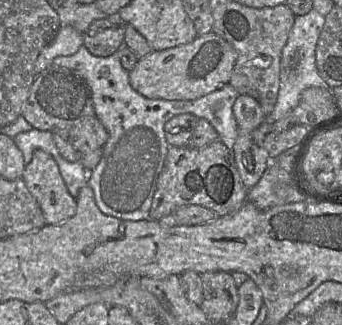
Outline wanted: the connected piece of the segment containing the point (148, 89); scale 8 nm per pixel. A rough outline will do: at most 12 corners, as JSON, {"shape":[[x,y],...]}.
{"shape":[[214,32],[138,59],[149,99],[195,100],[228,84],[234,48]]}

